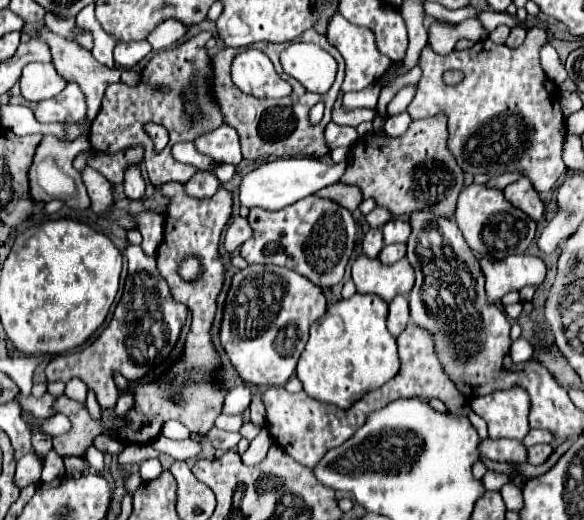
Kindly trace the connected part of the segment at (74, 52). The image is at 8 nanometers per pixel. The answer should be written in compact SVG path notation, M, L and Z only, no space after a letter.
M47 28L41 30L39 34L39 40L47 42L49 48L51 48L51 54L53 54L53 66L55 70L67 78L67 82L75 82L79 84L79 88L83 90L85 98L87 98L87 118L89 120L95 120L99 108L101 108L101 98L103 98L103 92L109 84L115 84L115 82L123 82L127 86L139 86L141 84L141 74L139 72L133 72L133 70L119 70L119 68L107 68L107 66L99 66L99 62L93 58L91 52L87 52L85 48L81 48L77 42L69 42L67 38L63 36L57 36L53 32L49 32Z

